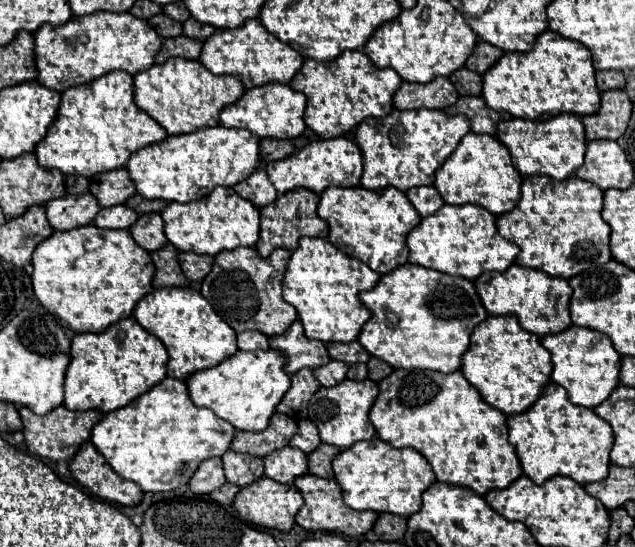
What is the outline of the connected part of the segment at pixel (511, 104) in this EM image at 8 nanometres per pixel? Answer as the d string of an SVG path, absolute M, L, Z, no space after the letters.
M552 30L542 32L530 50L504 54L492 68L488 68L484 74L482 98L492 110L534 122L548 120L562 112L586 116L600 108L600 92L594 80L590 50Z

